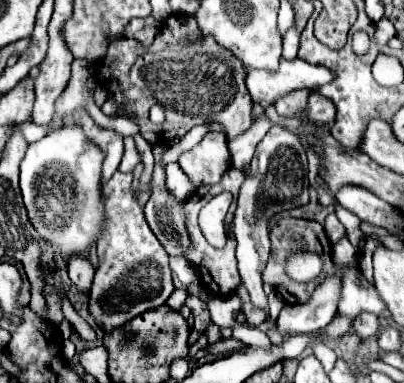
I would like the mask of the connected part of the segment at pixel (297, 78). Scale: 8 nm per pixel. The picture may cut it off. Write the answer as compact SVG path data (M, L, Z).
M281 58L279 70L255 70L245 68L245 84L255 102L259 102L263 108L269 104L275 104L275 100L283 94L289 94L293 90L301 88L313 88L321 86L325 82L333 80L331 70L325 70L323 66L313 66L301 58Z

